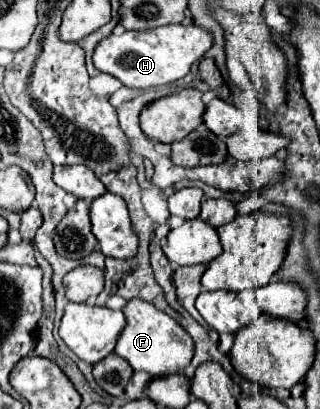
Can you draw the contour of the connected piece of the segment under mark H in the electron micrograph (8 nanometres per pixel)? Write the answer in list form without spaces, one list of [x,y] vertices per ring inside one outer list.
[[[169,24],[155,30],[145,32],[125,32],[121,36],[107,36],[103,38],[93,54],[93,64],[99,72],[115,76],[127,88],[153,88],[175,82],[191,70],[191,64],[199,60],[209,48],[213,46],[213,36],[205,28],[195,24]]]

